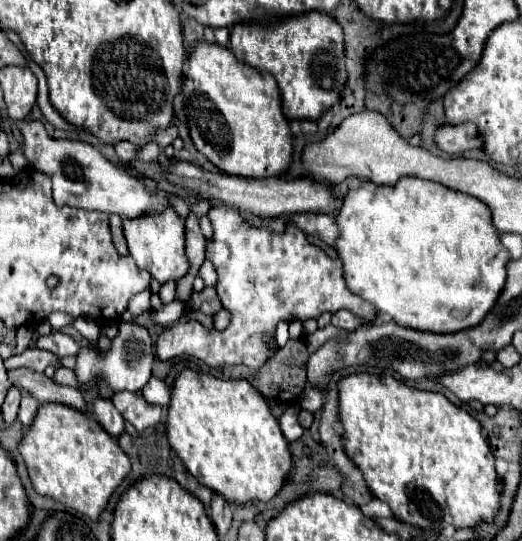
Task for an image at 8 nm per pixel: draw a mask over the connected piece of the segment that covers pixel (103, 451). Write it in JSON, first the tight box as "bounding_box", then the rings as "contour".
{"bounding_box":[19,403,131,521],"contour":[[[59,403],[41,405],[33,425],[19,445],[19,453],[27,465],[33,489],[39,495],[73,507],[91,521],[99,519],[111,493],[131,471],[129,457],[121,451],[117,441],[103,431],[93,415]]]}

